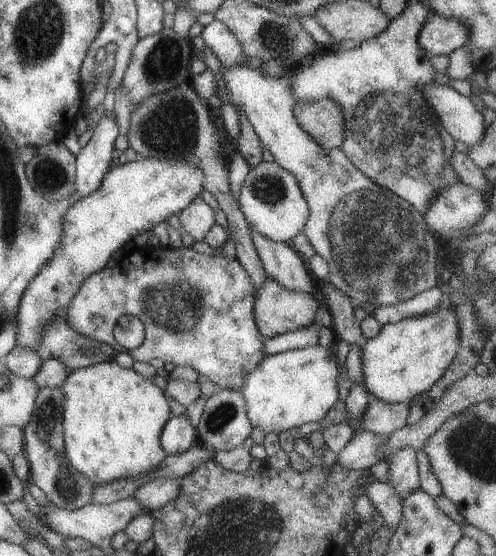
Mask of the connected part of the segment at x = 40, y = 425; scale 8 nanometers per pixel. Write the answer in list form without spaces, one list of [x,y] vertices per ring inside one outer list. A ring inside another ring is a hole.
[[[45,386],[39,389],[31,419],[23,428],[23,435],[25,436],[24,453],[29,462],[30,474],[32,474],[30,481],[36,484],[44,492],[44,495],[46,495],[51,504],[56,505],[58,509],[74,511],[74,509],[90,504],[95,486],[83,474],[77,472],[68,462],[65,451],[65,434],[63,431],[63,416],[65,413],[63,400],[64,393],[60,386],[56,388]]]

